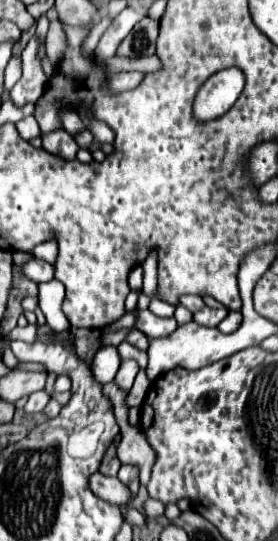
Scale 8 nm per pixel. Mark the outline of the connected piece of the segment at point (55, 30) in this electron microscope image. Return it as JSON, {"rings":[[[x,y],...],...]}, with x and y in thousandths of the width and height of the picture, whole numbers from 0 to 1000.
{"rings":[[[209,33],[180,41],[180,55],[165,67],[165,92],[173,92],[173,107],[187,111],[187,118],[209,122],[230,104],[230,92],[237,92],[237,63],[230,63]]]}

